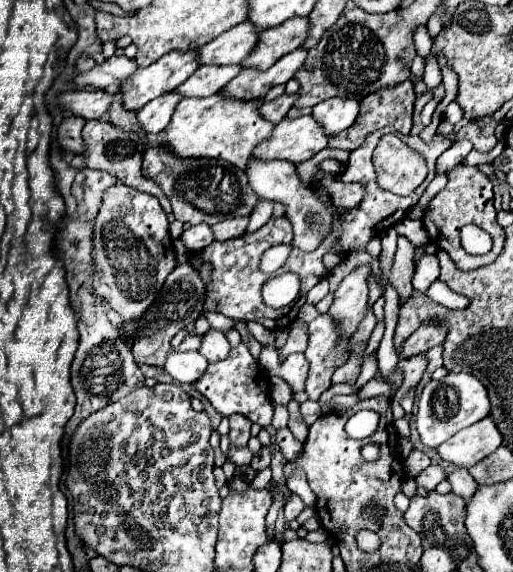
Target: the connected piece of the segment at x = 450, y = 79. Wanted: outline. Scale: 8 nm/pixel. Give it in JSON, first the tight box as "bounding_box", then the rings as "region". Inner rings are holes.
{"bounding_box":[434,54,458,112],"region":[[[434,54],[434,56],[436,56],[436,60],[438,60],[440,72],[442,72],[442,84],[444,84],[444,88],[446,88],[446,96],[444,96],[442,104],[440,104],[440,112],[444,112],[444,108],[454,100],[454,96],[456,96],[456,92],[458,92],[458,76],[452,72],[452,68],[448,66],[448,62],[444,60],[442,54]]]}

